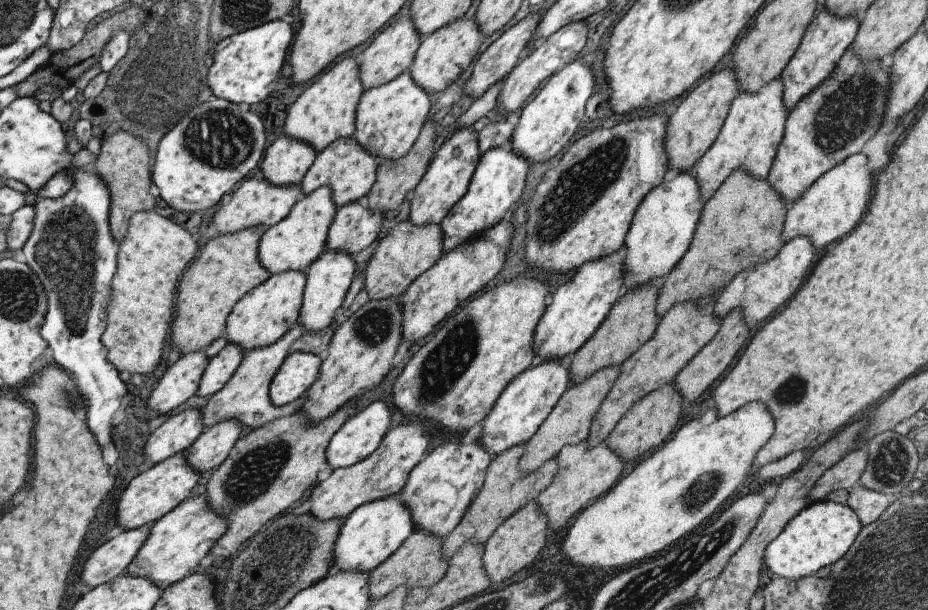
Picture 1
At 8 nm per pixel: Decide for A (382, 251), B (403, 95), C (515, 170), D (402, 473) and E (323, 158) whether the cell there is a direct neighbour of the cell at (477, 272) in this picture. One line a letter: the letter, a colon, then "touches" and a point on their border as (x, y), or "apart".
A: touches (422, 272)
B: apart
C: touches (472, 236)
D: apart
E: apart

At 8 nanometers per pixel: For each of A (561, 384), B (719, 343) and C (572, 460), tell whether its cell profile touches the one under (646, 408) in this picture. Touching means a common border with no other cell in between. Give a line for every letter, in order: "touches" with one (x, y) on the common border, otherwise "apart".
A: apart
B: touches (678, 393)
C: touches (614, 451)

